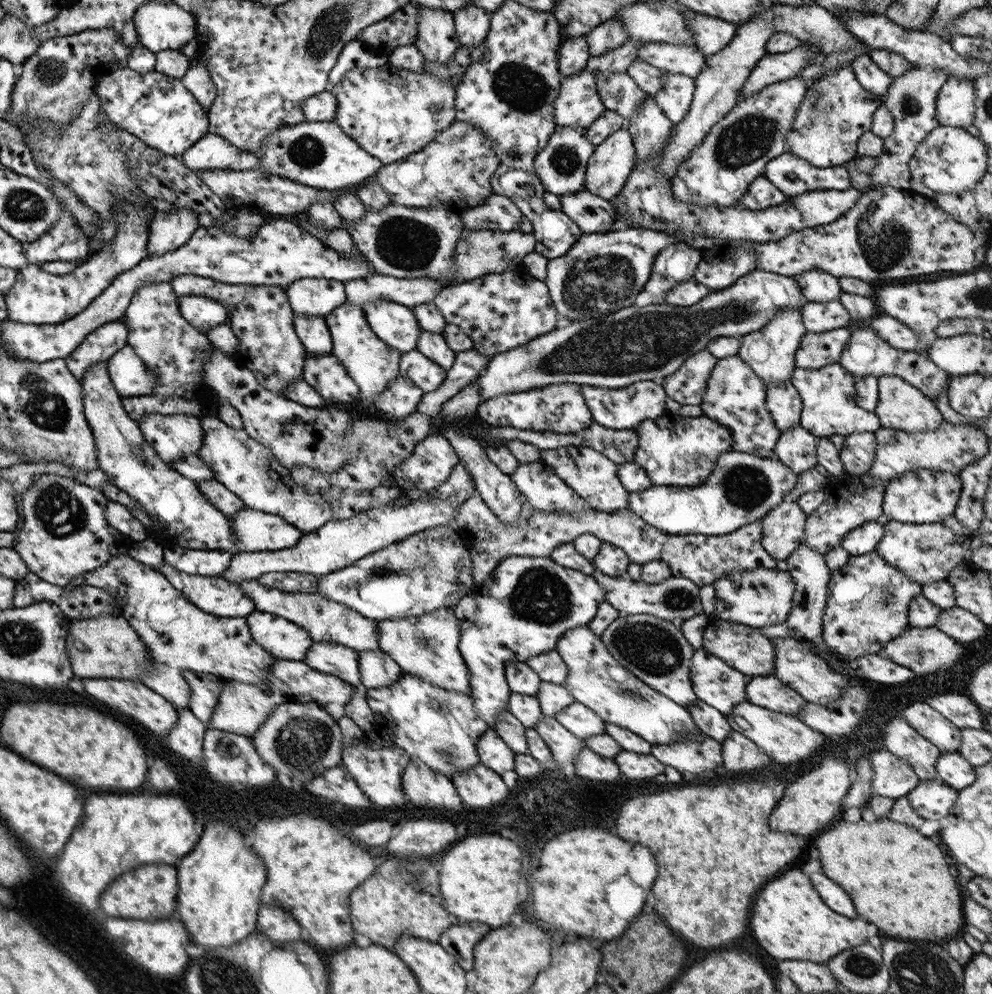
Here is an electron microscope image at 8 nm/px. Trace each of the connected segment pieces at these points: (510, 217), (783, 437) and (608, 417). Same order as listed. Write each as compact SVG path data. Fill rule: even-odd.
M491 193L478 207L460 211L463 229L513 232L520 228L522 212L509 197Z
M799 426L779 433L772 454L797 476L816 462L816 437Z
M658 380L637 381L617 390L588 385L581 385L580 389L584 403L587 405L592 416L592 420L610 429L633 430L640 422L656 420L666 412L665 391L663 391L663 387L661 387Z

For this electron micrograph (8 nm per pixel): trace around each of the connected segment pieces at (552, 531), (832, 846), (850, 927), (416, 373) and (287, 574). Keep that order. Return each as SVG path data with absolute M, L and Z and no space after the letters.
M473 491L457 507L450 525L458 530L461 539L467 545L471 563L471 578L474 584L485 582L485 578L492 572L495 565L504 558L515 555L548 557L552 548L563 543L570 543L576 536L583 533L592 534L602 543L609 543L620 548L631 563L640 565L650 560L664 562L671 569L672 577L689 579L699 588L711 585L719 578L725 578L724 574L729 571L770 569L775 567L777 561L762 549L761 527L758 521L744 524L737 530L724 535L672 535L649 526L628 508L613 512L552 513L535 510L521 496L518 521L512 525L505 524L493 510L488 508L480 495Z
M883 817L881 820L876 818L875 822L859 819L853 824L839 820L829 830L825 829L816 836L814 848L819 852L823 874L847 892L859 916L873 922L887 936L939 942L961 932L959 928L963 926L963 916L957 882L949 874L942 849L933 842L916 828Z
M787 870L769 880L753 900L749 914L753 940L773 958L827 962L841 950L865 942L865 922L833 914L817 896L809 878L799 870Z
M417 349L400 353L398 359L399 375L423 392L435 390L445 380L444 368L425 358Z
M293 571L268 572L261 574L256 582L264 588L273 588L289 593L317 593L318 575Z

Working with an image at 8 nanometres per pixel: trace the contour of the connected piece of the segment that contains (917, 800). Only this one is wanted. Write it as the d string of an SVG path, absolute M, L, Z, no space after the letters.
M933 778L928 781L918 781L905 798L921 818L941 822L950 814L950 808L956 799L956 791L938 778Z

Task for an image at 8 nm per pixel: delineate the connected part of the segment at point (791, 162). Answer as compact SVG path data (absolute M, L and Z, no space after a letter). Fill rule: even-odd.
M787 152L767 162L762 178L787 197L811 191L842 191L850 187L849 175L840 165L815 167Z

